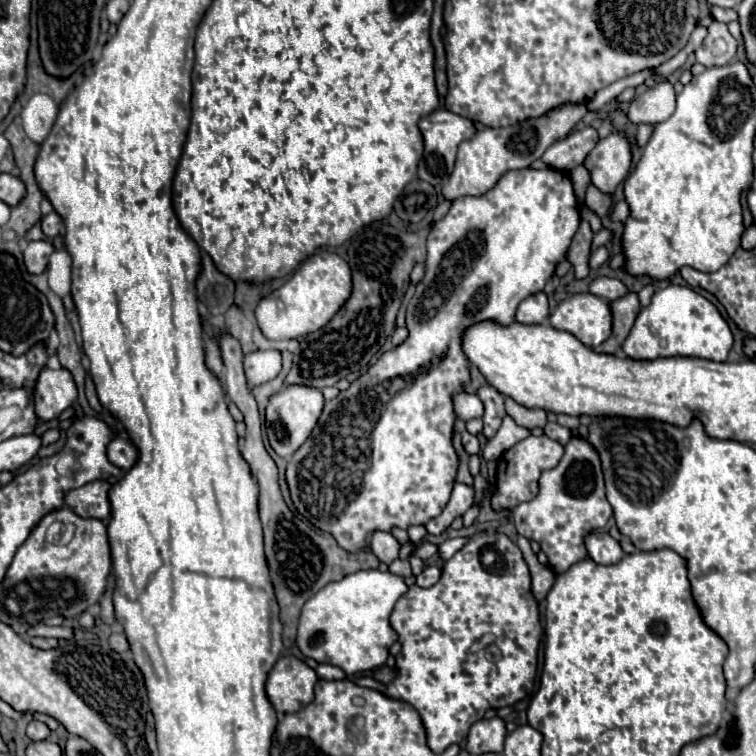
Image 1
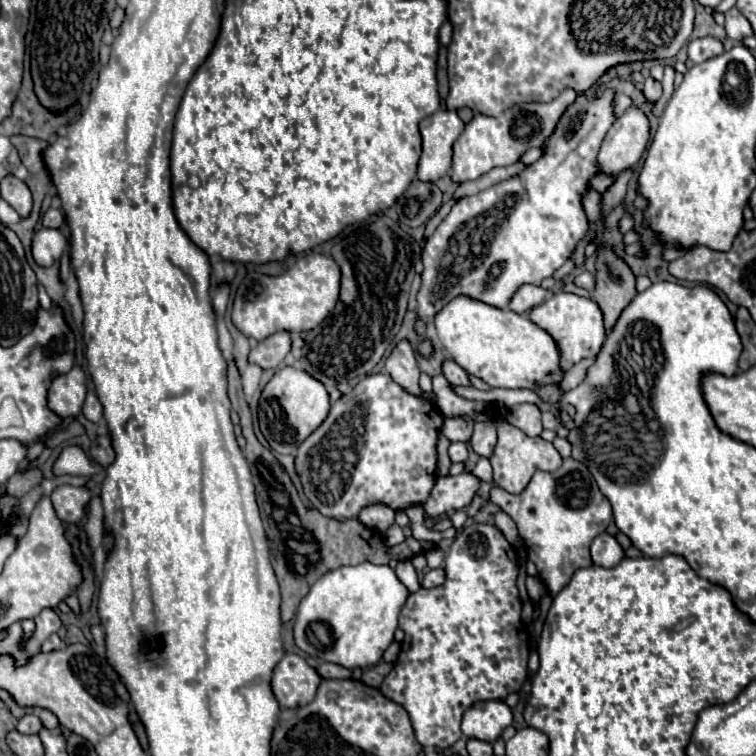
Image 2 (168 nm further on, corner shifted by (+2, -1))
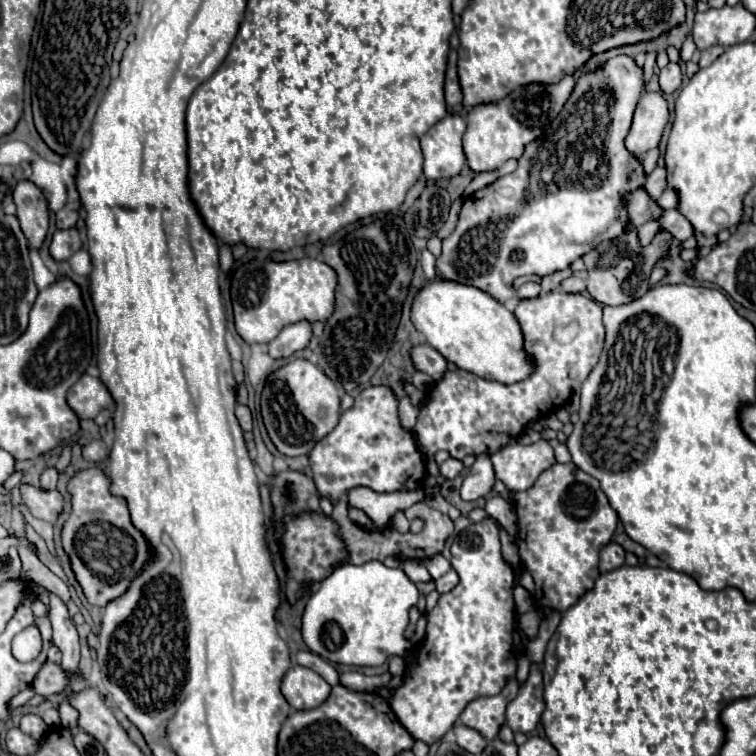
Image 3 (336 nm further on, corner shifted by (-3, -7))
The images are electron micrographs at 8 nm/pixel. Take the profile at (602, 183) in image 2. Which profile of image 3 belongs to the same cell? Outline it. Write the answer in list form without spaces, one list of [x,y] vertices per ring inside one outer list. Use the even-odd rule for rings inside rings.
[[[644,189],[630,191],[626,197],[626,211],[634,215],[634,223],[646,223],[650,217],[656,217],[662,213],[662,209],[650,201],[648,193]]]

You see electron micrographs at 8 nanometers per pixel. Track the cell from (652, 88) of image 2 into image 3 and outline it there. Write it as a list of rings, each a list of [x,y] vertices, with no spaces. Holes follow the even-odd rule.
[[[668,63],[660,75],[658,75],[658,81],[660,81],[660,91],[664,95],[670,95],[678,89],[678,85],[682,83],[682,71],[680,71],[680,65],[678,63]]]

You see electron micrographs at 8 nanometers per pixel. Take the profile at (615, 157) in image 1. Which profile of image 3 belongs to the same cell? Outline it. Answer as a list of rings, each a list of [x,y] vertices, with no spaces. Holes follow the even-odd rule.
[[[644,93],[632,119],[632,127],[624,139],[624,147],[642,157],[660,143],[662,131],[668,123],[668,105],[662,93]]]

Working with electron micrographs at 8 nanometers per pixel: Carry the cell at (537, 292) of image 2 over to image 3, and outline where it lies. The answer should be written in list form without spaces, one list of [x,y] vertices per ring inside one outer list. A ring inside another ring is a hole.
[[[530,281],[530,283],[524,283],[516,293],[518,293],[518,299],[534,299],[540,295],[540,285]]]

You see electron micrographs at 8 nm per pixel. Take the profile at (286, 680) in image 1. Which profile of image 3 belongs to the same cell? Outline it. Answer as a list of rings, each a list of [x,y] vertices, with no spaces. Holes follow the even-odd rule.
[[[294,663],[282,679],[282,695],[292,709],[316,709],[330,695],[330,685],[312,669]]]

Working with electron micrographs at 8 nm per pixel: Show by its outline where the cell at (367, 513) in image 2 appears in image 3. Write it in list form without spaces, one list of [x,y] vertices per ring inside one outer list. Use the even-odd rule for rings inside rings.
[[[356,487],[348,493],[350,507],[356,507],[364,511],[370,521],[382,529],[388,527],[392,517],[398,511],[406,511],[414,503],[420,503],[424,499],[424,491],[394,491],[394,493],[376,493],[368,487]]]

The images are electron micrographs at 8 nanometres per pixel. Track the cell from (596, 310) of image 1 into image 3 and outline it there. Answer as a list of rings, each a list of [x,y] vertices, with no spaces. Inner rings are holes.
[[[552,291],[536,299],[520,301],[514,313],[524,331],[524,347],[536,361],[534,373],[520,383],[500,385],[468,371],[448,371],[448,375],[444,375],[432,389],[432,399],[420,409],[414,427],[420,449],[426,455],[444,449],[450,451],[452,457],[464,459],[468,453],[480,455],[498,451],[506,443],[516,441],[524,425],[532,419],[560,409],[596,367],[604,345],[604,323],[602,305],[594,299]],[[570,325],[578,325],[576,333],[564,335],[564,339],[558,341],[556,329],[566,329]]]

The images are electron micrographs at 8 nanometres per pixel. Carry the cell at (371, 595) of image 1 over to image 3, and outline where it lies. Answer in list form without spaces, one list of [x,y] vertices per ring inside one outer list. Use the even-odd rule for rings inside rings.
[[[368,561],[364,565],[346,563],[334,569],[322,581],[320,589],[310,595],[302,617],[302,639],[312,653],[320,655],[326,661],[356,667],[380,667],[382,663],[386,663],[388,657],[404,657],[412,647],[410,641],[404,637],[404,629],[408,627],[408,609],[416,601],[418,589],[400,569],[390,569],[380,561]]]

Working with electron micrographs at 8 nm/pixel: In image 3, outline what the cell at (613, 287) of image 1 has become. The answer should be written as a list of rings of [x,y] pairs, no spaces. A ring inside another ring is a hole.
[[[570,277],[570,279],[562,281],[560,289],[566,293],[586,293],[586,281],[582,281],[578,277]]]

